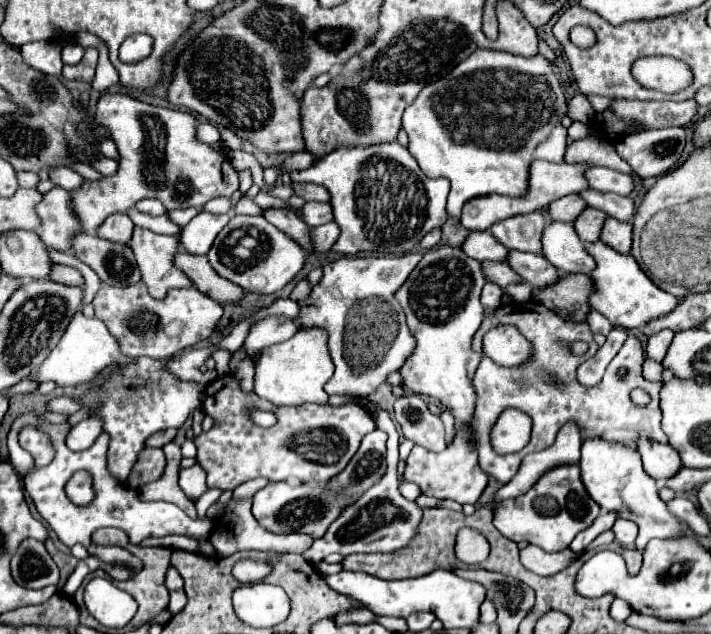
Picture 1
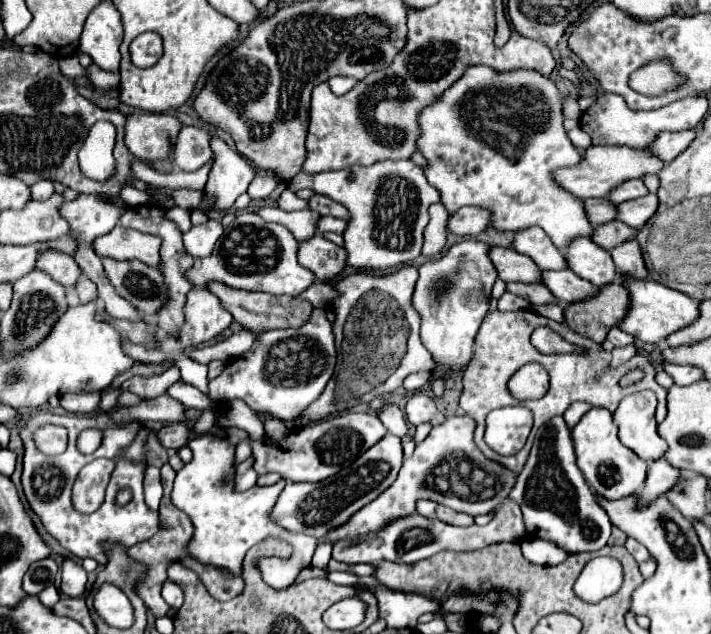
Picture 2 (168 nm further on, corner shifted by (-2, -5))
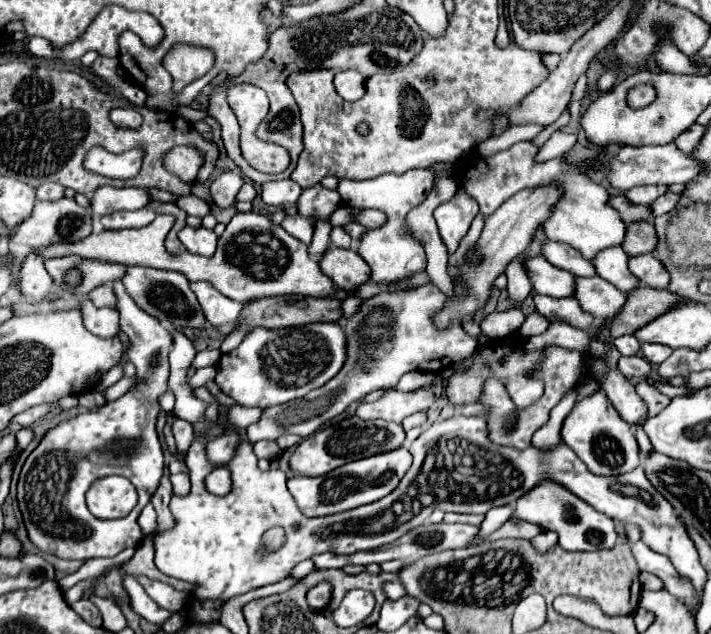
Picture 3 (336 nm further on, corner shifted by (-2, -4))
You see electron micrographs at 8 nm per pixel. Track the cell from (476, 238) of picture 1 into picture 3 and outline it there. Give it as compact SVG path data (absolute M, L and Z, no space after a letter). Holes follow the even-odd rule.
M543 256L529 258L525 260L525 264L529 264L529 280L537 294L547 294L553 298L573 296L573 286L575 286L573 274L561 268L555 268Z

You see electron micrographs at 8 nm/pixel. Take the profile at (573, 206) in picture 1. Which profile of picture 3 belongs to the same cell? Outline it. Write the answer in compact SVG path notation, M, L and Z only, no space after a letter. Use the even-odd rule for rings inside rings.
M623 194L619 196L611 196L609 198L609 206L617 208L621 220L625 220L625 224L629 222L637 222L637 220L647 220L651 216L651 210L647 206L635 206L631 204Z

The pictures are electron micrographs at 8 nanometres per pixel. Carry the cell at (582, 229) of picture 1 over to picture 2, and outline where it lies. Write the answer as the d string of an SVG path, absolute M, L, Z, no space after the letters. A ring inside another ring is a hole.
M611 221L609 225L599 225L597 227L597 233L593 233L593 241L597 245L601 245L603 249L615 249L619 247L621 243L629 241L629 239L635 239L639 229L633 229L629 225L625 225L623 221Z

